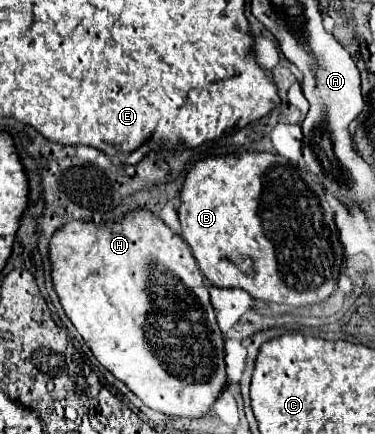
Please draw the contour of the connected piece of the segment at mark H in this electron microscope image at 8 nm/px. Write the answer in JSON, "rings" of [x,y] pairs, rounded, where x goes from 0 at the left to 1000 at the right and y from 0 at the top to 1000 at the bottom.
{"rings":[[[365,484],[339,493],[323,512],[259,521],[248,512],[189,512],[184,521],[168,521],[141,548],[136,548],[136,608],[141,608],[141,654],[147,673],[163,687],[163,700],[173,710],[173,724],[205,756],[205,765],[227,779],[243,811],[259,820],[259,829],[307,866],[317,871],[371,922],[445,959],[483,959],[483,963],[541,963],[568,945],[568,931],[579,926],[579,912],[605,889],[605,857],[600,857],[600,829],[595,829],[595,770],[579,751],[579,733],[568,724],[568,705],[557,691],[557,668],[547,664],[547,641],[531,627],[531,613],[520,594],[509,590],[504,567],[472,544],[456,525],[445,525],[413,493],[392,484]]]}

